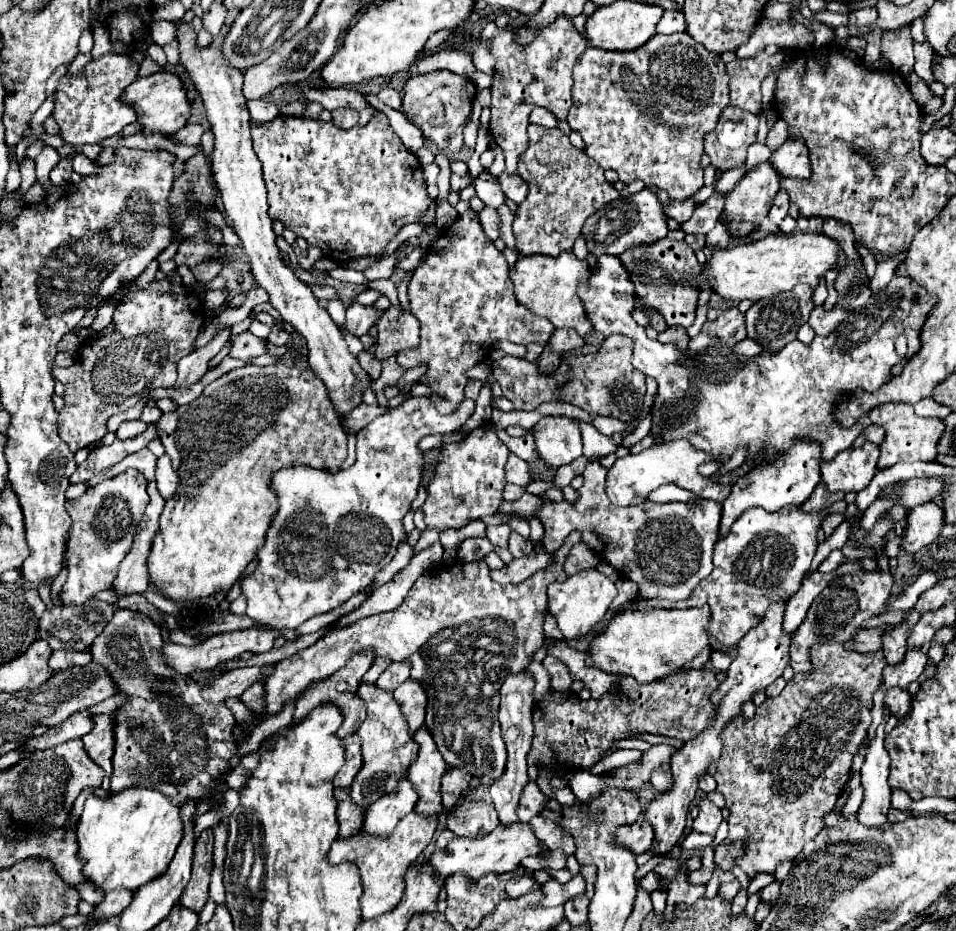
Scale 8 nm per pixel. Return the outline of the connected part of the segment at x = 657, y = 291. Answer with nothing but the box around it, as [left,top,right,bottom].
[621,239,703,327]

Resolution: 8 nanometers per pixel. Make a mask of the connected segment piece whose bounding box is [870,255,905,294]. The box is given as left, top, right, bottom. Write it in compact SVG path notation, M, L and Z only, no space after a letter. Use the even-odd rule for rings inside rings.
M897 255L889 261L883 261L877 265L877 271L875 271L875 277L870 279L870 288L873 294L879 294L883 289L883 285L889 285L893 273L895 273L895 267L905 259L905 255Z

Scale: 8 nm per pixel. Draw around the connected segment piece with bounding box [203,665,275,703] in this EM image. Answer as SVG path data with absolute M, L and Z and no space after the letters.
M259 665L259 667L239 667L233 671L227 671L203 691L203 697L215 703L229 697L241 697L253 683L261 681L265 685L267 677L273 673L273 667L275 665Z

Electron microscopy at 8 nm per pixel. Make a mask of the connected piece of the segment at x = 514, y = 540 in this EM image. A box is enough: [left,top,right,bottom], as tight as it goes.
[508,533,533,558]

